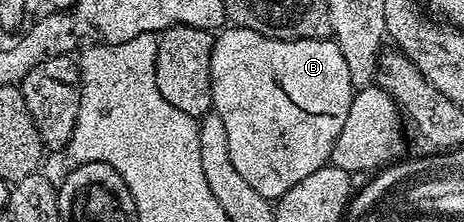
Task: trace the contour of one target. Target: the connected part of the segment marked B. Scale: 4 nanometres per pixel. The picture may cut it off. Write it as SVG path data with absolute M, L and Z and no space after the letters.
M226 26L213 41L209 80L213 90L213 111L219 117L223 117L223 125L227 129L227 149L231 149L231 165L235 165L235 173L240 173L243 181L247 181L247 185L251 185L255 193L259 193L267 200L276 201L283 193L287 193L287 189L291 189L291 185L299 185L303 177L311 177L311 173L315 173L332 160L333 146L343 129L343 121L347 121L347 113L351 109L351 101L355 94L351 73L347 69L347 61L343 61L343 53L332 38L272 39L246 27Z

